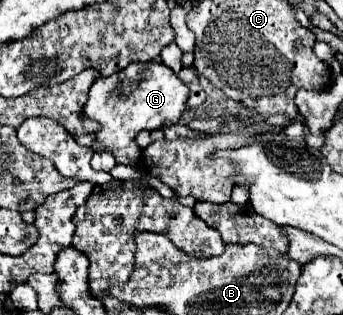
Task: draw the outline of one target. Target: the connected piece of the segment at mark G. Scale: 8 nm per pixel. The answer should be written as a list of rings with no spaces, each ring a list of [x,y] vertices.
[[[161,60],[151,62],[135,62],[113,74],[111,78],[97,78],[95,86],[89,90],[89,102],[83,108],[83,116],[95,122],[101,122],[101,130],[95,134],[97,144],[93,150],[107,150],[121,164],[135,164],[141,158],[141,150],[135,144],[135,136],[141,130],[159,130],[169,124],[169,118],[181,118],[185,110],[185,102],[189,98],[189,88],[179,76],[165,66]]]

